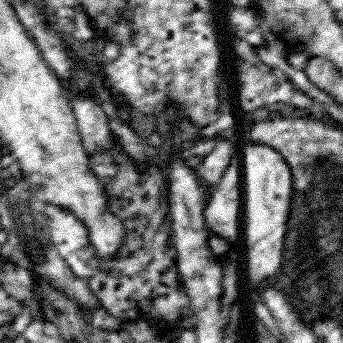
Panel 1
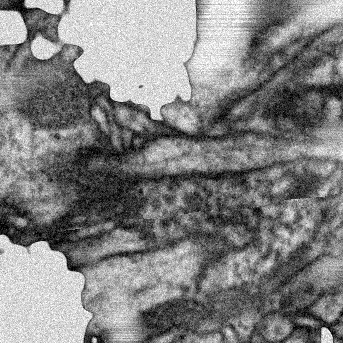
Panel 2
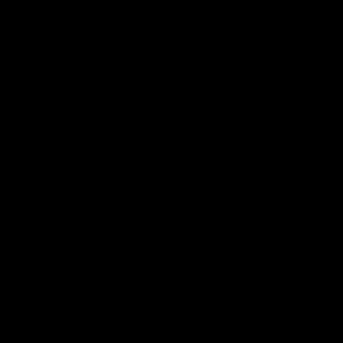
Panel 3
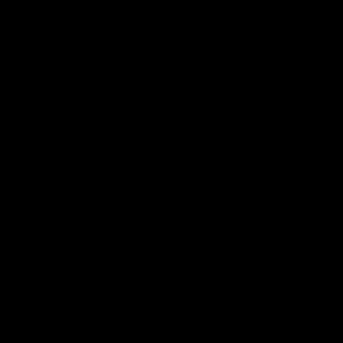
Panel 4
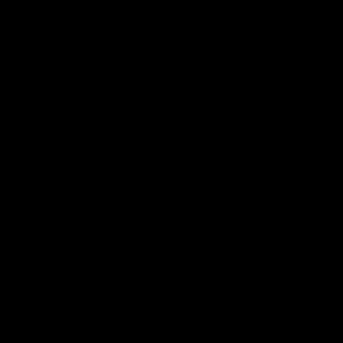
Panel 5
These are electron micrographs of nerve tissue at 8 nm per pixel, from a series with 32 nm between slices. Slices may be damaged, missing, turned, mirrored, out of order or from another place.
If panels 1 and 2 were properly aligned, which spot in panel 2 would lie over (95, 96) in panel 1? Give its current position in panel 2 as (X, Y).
(96, 235)

